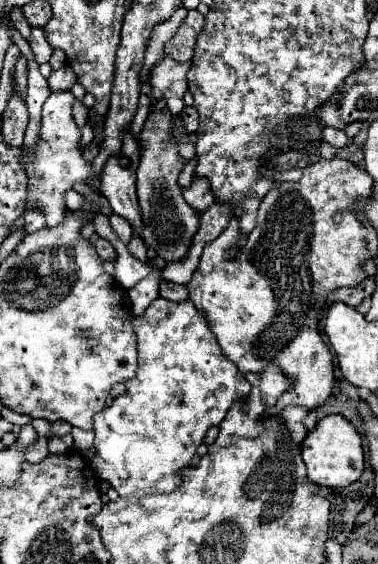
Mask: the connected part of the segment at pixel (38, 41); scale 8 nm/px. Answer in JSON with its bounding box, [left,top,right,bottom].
[29,28,53,64]

